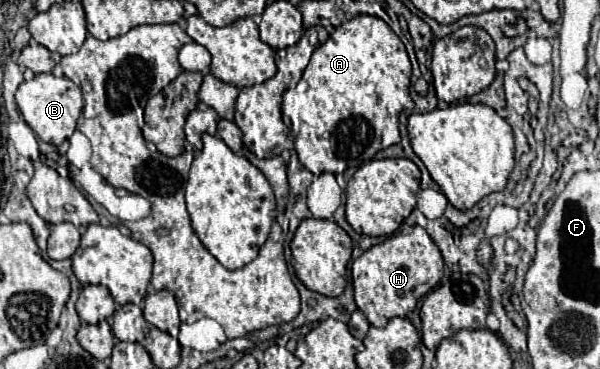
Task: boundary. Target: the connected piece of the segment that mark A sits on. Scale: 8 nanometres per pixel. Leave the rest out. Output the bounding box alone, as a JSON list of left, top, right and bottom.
[283,16,413,174]

